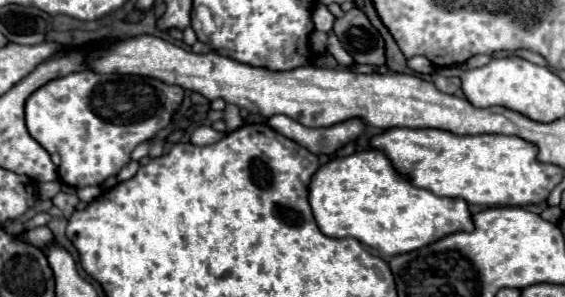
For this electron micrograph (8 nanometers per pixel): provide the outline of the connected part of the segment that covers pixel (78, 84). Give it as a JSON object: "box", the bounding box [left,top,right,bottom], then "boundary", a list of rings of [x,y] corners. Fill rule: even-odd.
{"box":[25,71,183,187],"boundary":[[[95,71],[71,73],[49,81],[41,89],[33,91],[25,101],[25,123],[31,137],[47,151],[59,153],[59,179],[71,187],[101,185],[109,175],[117,175],[121,167],[131,161],[131,151],[151,139],[157,131],[169,125],[173,111],[183,101],[183,89],[177,85],[165,85],[157,79],[133,77],[133,75],[105,75]]]}

